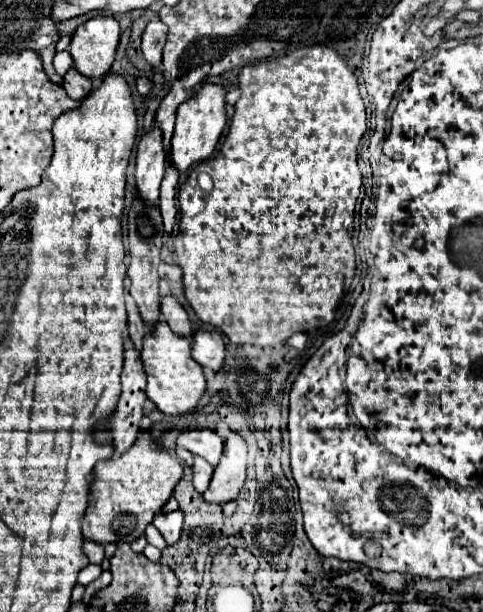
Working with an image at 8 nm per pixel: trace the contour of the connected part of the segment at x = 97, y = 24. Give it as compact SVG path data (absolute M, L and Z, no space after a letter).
M96 16L78 26L68 48L74 68L88 78L102 78L114 62L118 38L120 26L112 16Z

